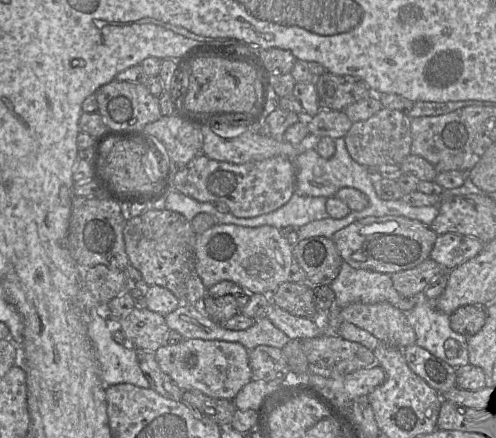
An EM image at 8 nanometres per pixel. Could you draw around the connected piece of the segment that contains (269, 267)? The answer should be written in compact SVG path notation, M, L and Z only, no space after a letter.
M216 224L196 234L195 268L208 289L221 281L231 281L250 294L271 295L282 283L289 281L290 268L295 262L293 247L273 226L243 227Z

